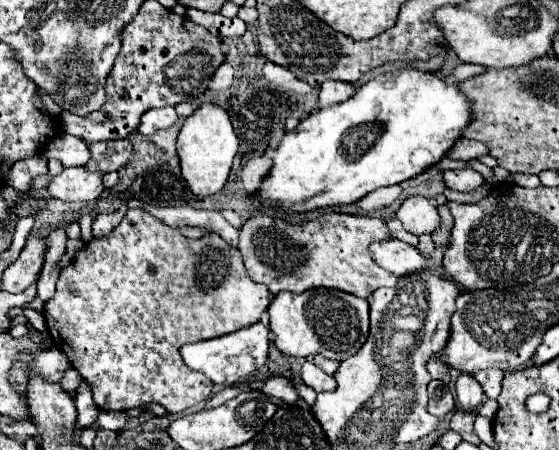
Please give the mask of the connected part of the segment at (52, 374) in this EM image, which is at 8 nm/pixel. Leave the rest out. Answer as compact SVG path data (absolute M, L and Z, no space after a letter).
M56 346L50 350L42 350L34 354L34 360L30 362L30 376L32 374L42 374L50 382L60 382L62 374L70 368L68 358L64 352L60 352Z

